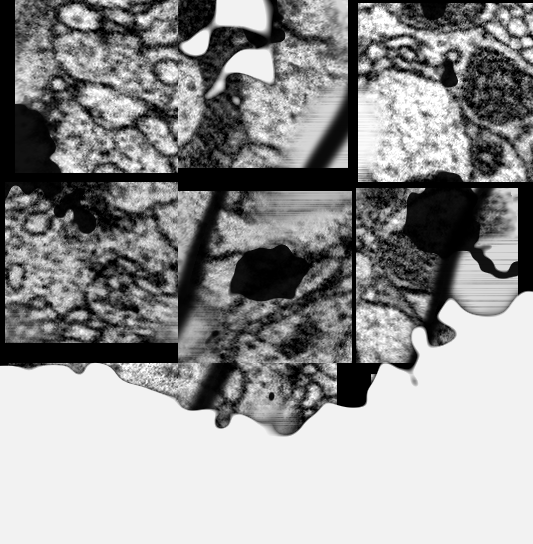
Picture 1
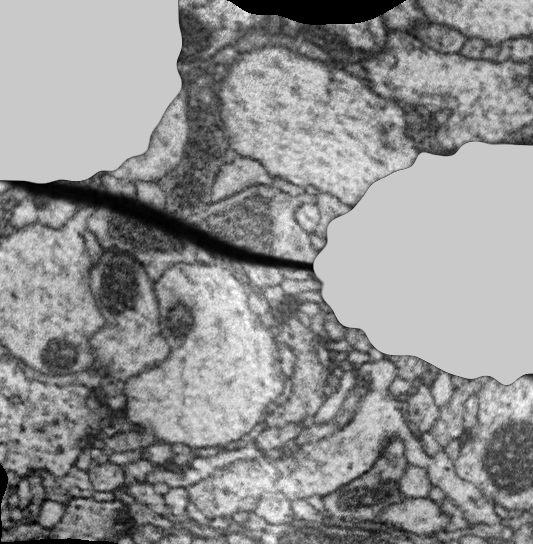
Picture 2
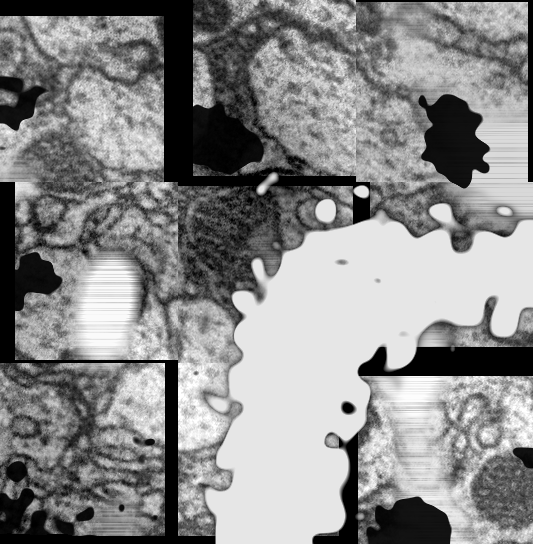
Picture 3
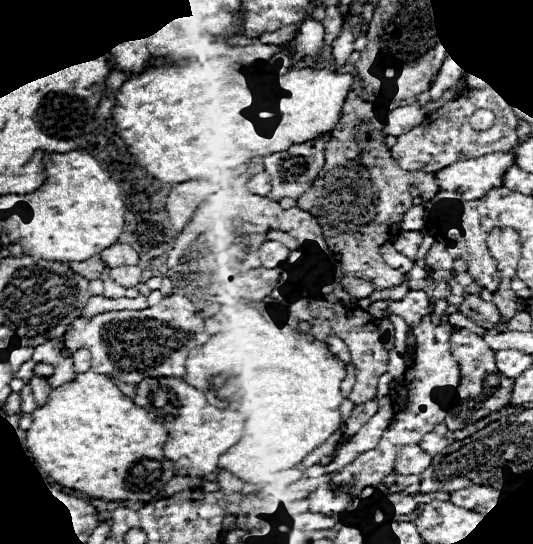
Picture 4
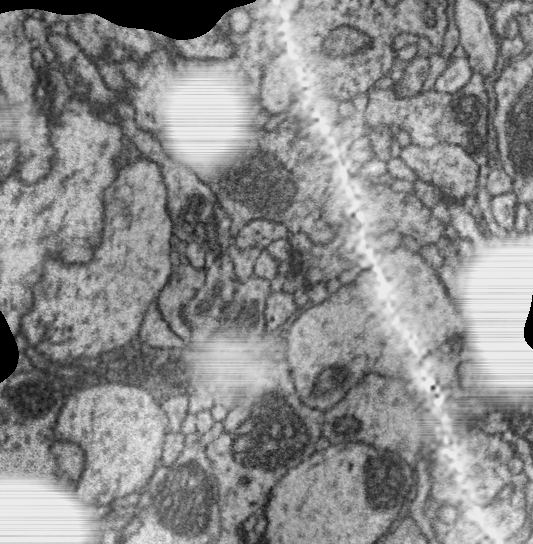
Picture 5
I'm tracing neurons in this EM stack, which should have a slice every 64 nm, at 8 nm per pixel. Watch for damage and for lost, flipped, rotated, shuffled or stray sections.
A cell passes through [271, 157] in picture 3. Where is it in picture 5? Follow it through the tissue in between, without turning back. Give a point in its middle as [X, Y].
[155, 331]

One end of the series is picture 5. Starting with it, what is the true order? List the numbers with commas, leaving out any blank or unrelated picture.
5, 1, 4, 2, 3

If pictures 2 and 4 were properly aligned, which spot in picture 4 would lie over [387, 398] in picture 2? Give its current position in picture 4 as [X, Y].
[440, 317]

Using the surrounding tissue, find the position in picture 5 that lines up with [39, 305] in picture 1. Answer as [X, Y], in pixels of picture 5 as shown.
[518, 469]

